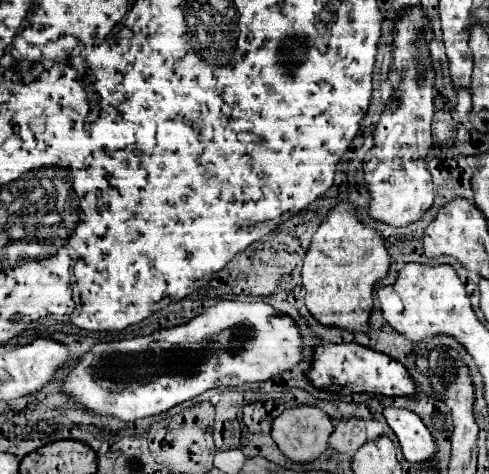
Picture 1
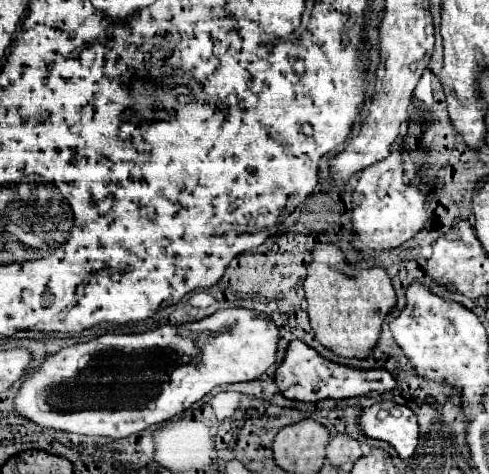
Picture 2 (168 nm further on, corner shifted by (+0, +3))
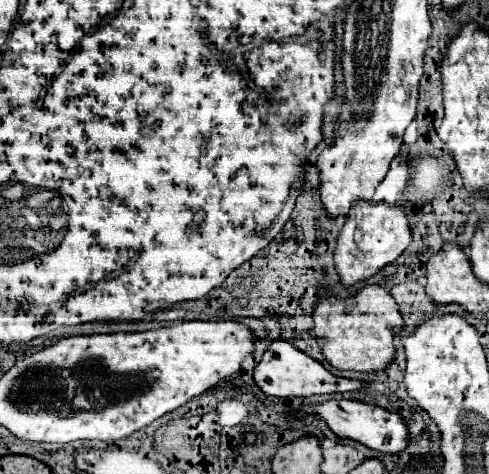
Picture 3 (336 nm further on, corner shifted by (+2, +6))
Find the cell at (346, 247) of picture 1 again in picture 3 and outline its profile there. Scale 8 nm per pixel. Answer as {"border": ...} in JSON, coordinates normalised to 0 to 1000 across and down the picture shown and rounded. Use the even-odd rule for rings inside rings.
{"border":[[[775,599],[742,603],[726,629],[693,633],[665,603],[648,608],[648,641],[640,654],[640,705],[677,772],[697,781],[783,781],[808,755],[804,709],[820,696],[824,671],[804,624]]]}

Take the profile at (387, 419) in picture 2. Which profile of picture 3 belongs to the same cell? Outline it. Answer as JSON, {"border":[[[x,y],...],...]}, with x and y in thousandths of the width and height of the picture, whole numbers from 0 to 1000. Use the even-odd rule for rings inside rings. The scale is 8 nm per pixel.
{"border":[[[669,844],[648,857],[620,857],[611,865],[599,865],[599,873],[603,878],[652,873],[693,924],[730,928],[730,932],[738,932],[763,949],[775,949],[775,954],[812,958],[836,941],[836,903],[832,903],[828,882],[816,869],[800,869],[779,857],[759,857],[759,852],[746,852],[734,844]]]}

